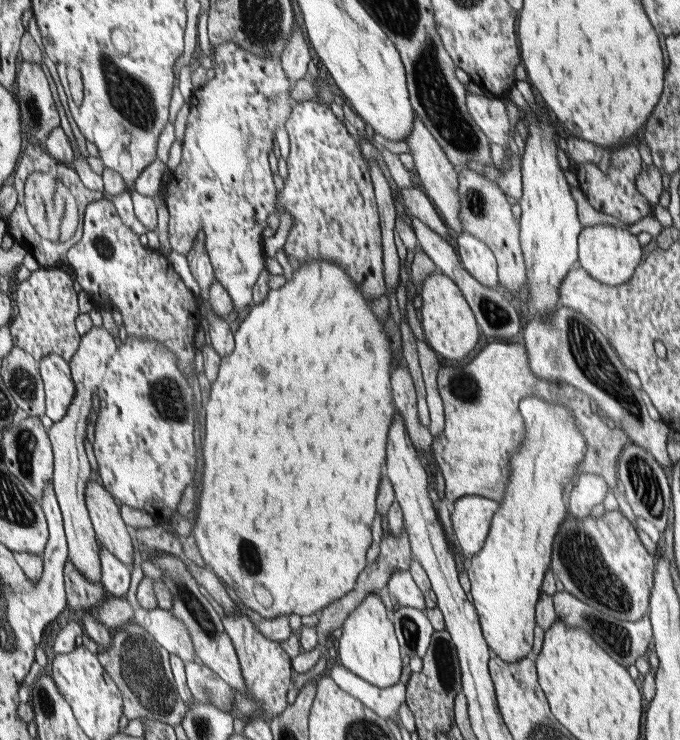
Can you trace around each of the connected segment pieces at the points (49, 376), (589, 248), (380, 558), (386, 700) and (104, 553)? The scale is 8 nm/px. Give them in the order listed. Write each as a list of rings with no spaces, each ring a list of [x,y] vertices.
[[[47,354],[39,360],[41,382],[45,386],[45,416],[55,424],[65,418],[73,398],[73,382],[67,362],[57,354]]]
[[[595,224],[595,226],[587,226],[579,232],[577,236],[577,258],[579,258],[579,266],[585,268],[587,276],[591,276],[593,280],[607,284],[607,286],[619,286],[629,282],[633,270],[639,266],[641,258],[645,254],[645,248],[639,246],[637,236],[633,236],[631,232],[617,228],[617,226],[607,226],[607,224]]]
[[[383,522],[383,526],[381,526],[381,534],[383,534],[383,536],[381,536],[381,540],[379,540],[379,554],[377,554],[377,558],[375,558],[371,564],[367,564],[367,566],[363,568],[363,572],[357,576],[355,590],[349,592],[349,594],[345,594],[341,600],[335,600],[333,604],[329,604],[327,608],[321,610],[319,622],[315,624],[315,630],[317,630],[317,646],[329,646],[331,632],[333,632],[335,628],[341,628],[343,620],[347,618],[347,614],[357,606],[357,602],[363,600],[365,594],[369,594],[371,590],[375,590],[375,592],[379,594],[379,590],[381,590],[383,586],[387,586],[389,576],[391,576],[393,572],[397,572],[397,570],[407,570],[407,568],[409,568],[411,546],[409,546],[409,536],[407,536],[407,530],[405,530],[403,522],[401,522],[401,530],[399,530],[399,534],[391,534],[391,532],[389,532],[389,526]]]
[[[333,666],[329,670],[329,678],[335,680],[335,684],[343,690],[349,692],[353,698],[361,700],[367,708],[371,708],[379,718],[399,718],[397,708],[401,702],[405,702],[405,684],[409,682],[409,668],[403,668],[401,680],[389,688],[377,688],[363,678],[355,676],[343,666]]]
[[[99,546],[99,558],[101,558],[101,584],[107,596],[121,598],[127,592],[131,568],[117,560],[105,546]]]

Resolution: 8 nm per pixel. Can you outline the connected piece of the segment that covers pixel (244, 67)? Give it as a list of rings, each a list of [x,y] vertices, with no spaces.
[[[221,42],[213,48],[213,78],[201,88],[193,90],[189,100],[189,114],[181,142],[181,162],[171,170],[171,178],[165,184],[163,200],[169,212],[167,222],[167,244],[181,256],[187,256],[195,248],[195,240],[203,240],[203,250],[213,268],[215,282],[225,288],[231,296],[235,312],[243,314],[251,300],[251,288],[257,274],[265,268],[265,256],[261,250],[261,230],[267,226],[265,218],[273,212],[275,188],[271,170],[267,166],[267,152],[273,148],[275,128],[283,128],[293,112],[291,80],[277,54],[267,52],[265,56],[251,54],[233,42]]]

